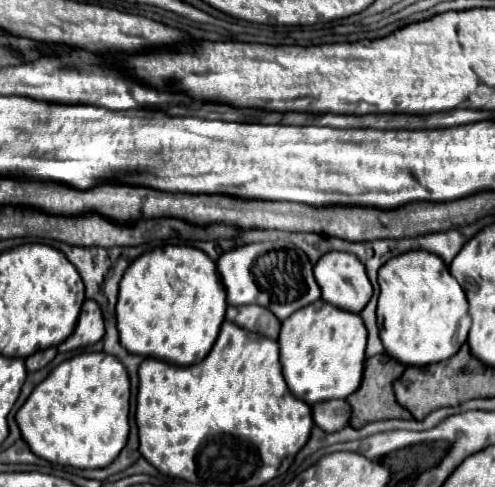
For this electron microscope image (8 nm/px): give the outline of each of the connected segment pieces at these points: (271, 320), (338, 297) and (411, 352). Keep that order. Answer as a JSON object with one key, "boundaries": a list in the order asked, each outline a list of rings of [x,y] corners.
{"boundaries":[[[[242,305],[242,307],[228,307],[226,319],[260,335],[266,335],[270,339],[278,339],[280,333],[280,321],[260,305]]],[[[330,251],[314,265],[314,275],[322,289],[322,299],[346,311],[360,313],[372,297],[366,269],[356,255]]],[[[410,251],[386,261],[378,271],[378,329],[386,353],[402,365],[430,365],[452,357],[470,329],[468,301],[438,255]]]]}

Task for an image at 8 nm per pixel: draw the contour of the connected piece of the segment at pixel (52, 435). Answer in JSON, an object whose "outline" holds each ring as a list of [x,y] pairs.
{"outline":[[[78,353],[34,387],[16,413],[16,423],[34,455],[58,465],[96,469],[110,465],[126,445],[128,409],[130,381],[124,365],[106,353]]]}

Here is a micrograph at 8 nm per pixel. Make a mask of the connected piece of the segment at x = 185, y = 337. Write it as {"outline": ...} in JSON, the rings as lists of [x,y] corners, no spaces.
{"outline":[[[164,245],[156,247],[130,265],[130,271],[122,277],[118,303],[116,303],[116,321],[120,343],[126,351],[134,355],[154,357],[174,365],[192,365],[200,363],[208,351],[212,349],[220,325],[224,321],[226,311],[226,291],[220,283],[216,263],[200,249],[186,247],[186,245]]]}

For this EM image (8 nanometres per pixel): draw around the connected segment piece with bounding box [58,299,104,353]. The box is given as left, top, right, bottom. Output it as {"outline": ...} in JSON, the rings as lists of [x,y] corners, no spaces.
{"outline":[[[88,299],[82,305],[82,313],[78,319],[78,325],[74,329],[74,333],[58,345],[60,353],[66,351],[74,351],[78,347],[86,347],[86,345],[94,345],[96,341],[100,341],[104,335],[104,319],[102,319],[102,311],[98,307],[96,301]]]}

